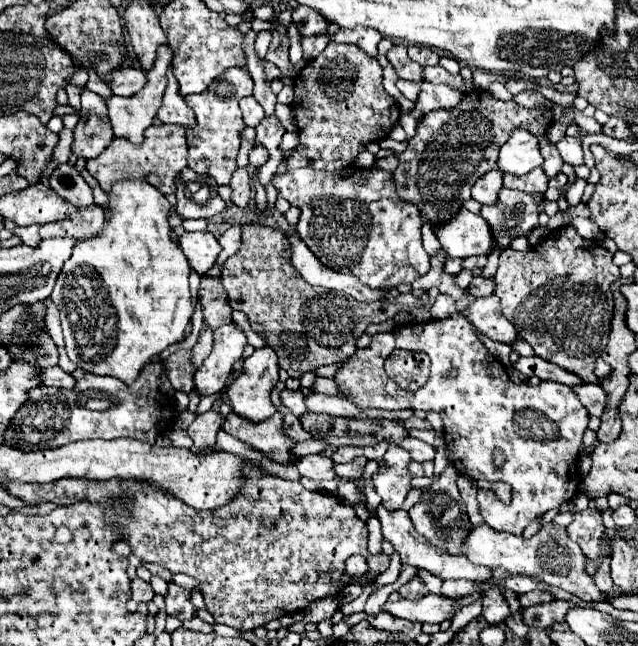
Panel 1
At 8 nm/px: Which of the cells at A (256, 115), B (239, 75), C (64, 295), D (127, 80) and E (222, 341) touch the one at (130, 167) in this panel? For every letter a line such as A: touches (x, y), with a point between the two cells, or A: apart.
A: apart
B: touches (187, 147)
C: touches (138, 180)
D: apart
E: apart

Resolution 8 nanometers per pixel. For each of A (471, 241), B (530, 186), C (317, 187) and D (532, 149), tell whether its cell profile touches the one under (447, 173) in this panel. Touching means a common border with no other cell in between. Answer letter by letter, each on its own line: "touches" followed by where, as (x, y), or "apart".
A: touches (449, 220)
B: touches (545, 172)
C: touches (404, 199)
D: touches (528, 132)

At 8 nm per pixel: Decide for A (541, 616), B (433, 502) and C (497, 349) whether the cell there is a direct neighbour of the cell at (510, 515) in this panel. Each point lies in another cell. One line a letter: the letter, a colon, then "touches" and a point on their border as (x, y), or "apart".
A: apart
B: touches (456, 469)
C: touches (491, 354)

